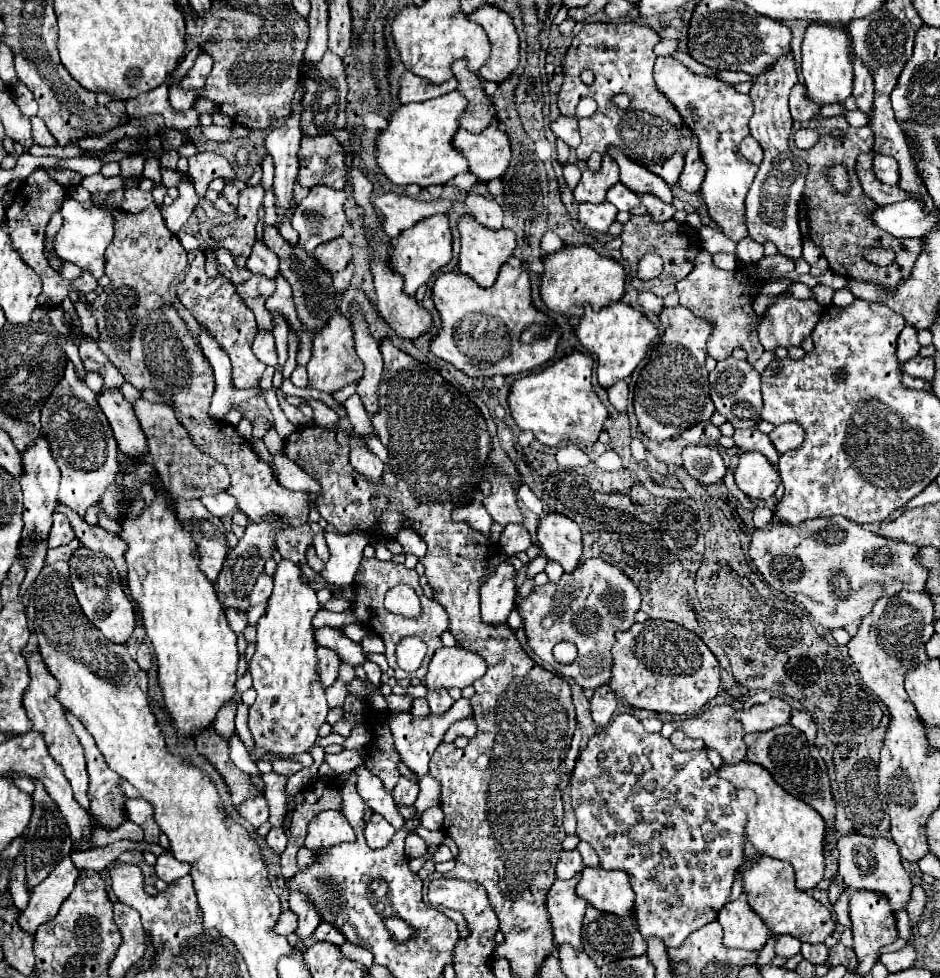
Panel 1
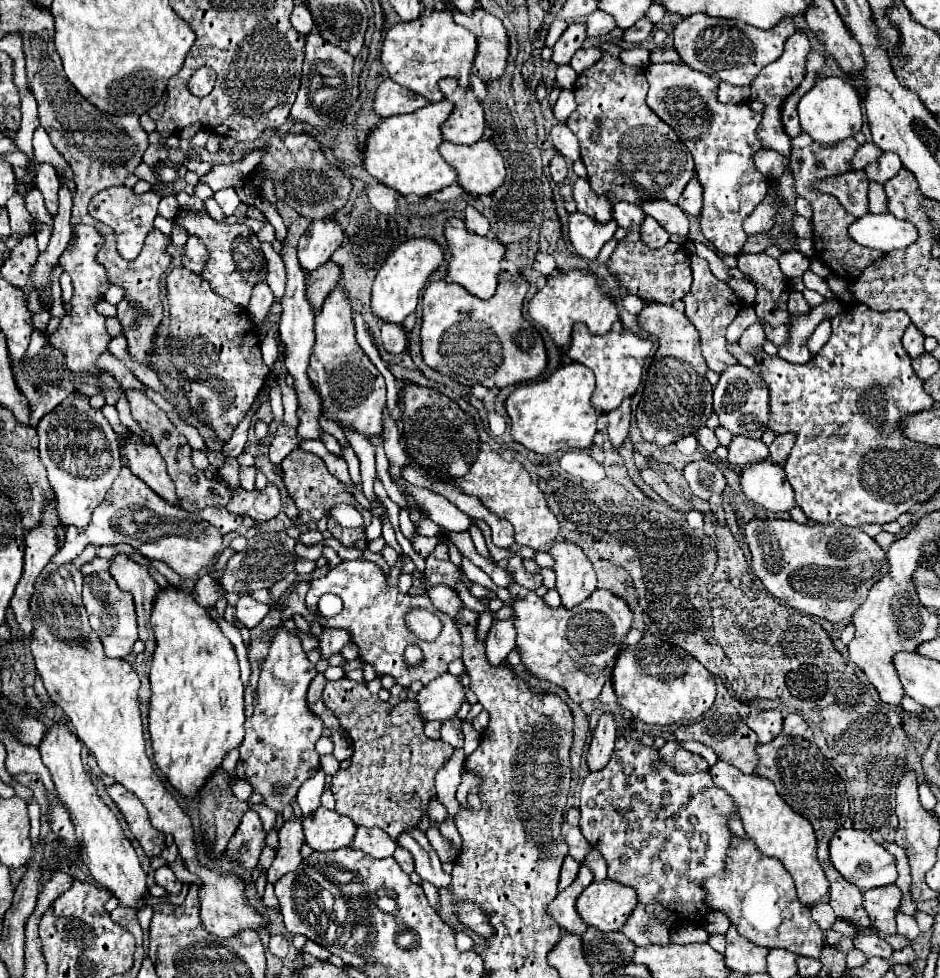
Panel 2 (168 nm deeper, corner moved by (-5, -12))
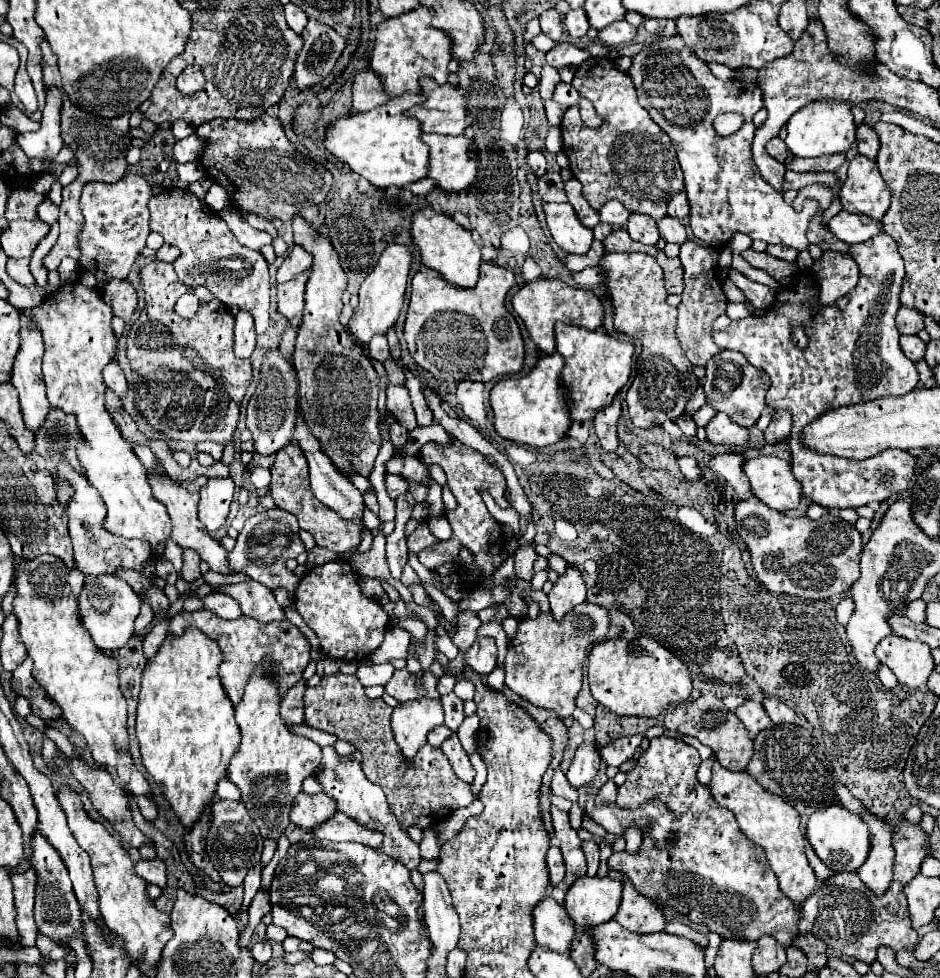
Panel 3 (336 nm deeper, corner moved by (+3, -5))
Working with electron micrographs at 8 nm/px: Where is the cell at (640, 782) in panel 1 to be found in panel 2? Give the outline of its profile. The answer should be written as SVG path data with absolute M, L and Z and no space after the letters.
M629 738L623 748L615 750L603 770L589 772L581 786L581 832L585 840L605 858L607 876L635 888L645 910L669 930L705 924L711 906L703 882L725 874L733 836L729 822L737 814L739 806L725 790L713 784L709 772L679 774L663 762L657 748L643 746L635 738Z

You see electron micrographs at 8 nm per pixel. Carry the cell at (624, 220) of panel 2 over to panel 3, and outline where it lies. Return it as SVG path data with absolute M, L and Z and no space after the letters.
M615 199L611 203L605 203L605 207L599 209L599 215L601 215L601 221L603 223L609 223L613 227L621 227L627 223L627 217L629 217L629 211L625 207L621 207L621 203L617 203Z

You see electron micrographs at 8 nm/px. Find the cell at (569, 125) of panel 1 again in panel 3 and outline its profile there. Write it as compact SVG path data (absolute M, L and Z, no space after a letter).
M551 127L549 133L547 133L547 139L545 139L545 147L549 153L559 153L563 147L561 147L561 131L557 127Z

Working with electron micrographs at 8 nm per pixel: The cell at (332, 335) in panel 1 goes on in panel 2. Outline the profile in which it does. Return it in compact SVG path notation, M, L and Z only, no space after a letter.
M335 288L323 308L315 314L315 346L307 370L311 382L323 400L323 410L329 418L345 426L353 426L363 436L381 434L381 412L385 406L385 380L359 348L355 340L355 324L347 292Z

